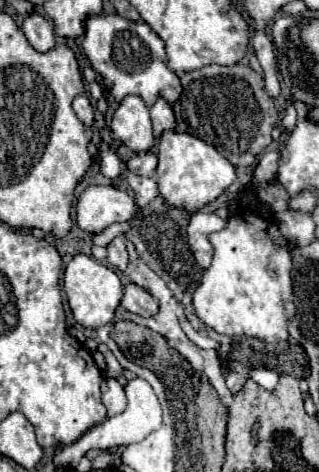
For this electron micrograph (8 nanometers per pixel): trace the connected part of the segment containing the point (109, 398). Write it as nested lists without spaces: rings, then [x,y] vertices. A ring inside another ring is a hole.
[[[113,378],[103,380],[101,392],[103,392],[103,404],[107,410],[107,416],[115,416],[125,410],[125,404],[127,404],[125,392],[117,380],[113,380]]]

